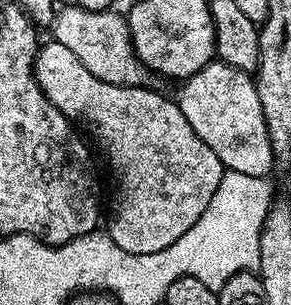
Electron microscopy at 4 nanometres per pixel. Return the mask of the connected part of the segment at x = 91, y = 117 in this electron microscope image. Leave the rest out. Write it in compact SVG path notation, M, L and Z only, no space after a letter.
M53 40L47 42L47 46L46 43L39 45L38 55L34 57L34 75L42 84L44 96L71 123L83 122L90 129L93 145L102 149L107 164L114 169L114 203L110 206L114 215L108 227L110 239L114 245L134 254L160 252L168 248L168 244L176 244L176 240L200 220L204 208L208 208L208 200L217 195L224 173L220 156L192 132L192 124L184 120L184 112L180 112L173 97L165 98L146 86L113 86L101 82L76 60L70 49L64 48L64 44Z

